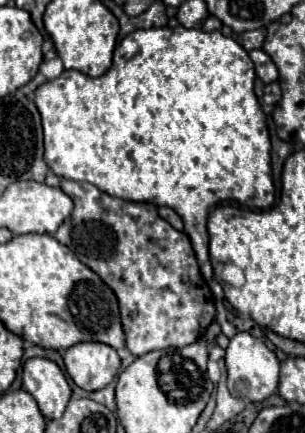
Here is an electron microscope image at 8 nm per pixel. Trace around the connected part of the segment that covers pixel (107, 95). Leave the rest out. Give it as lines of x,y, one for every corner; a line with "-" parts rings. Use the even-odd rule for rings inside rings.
185,26
177,28
153,28
153,30
135,30
133,34
127,34
113,54
113,66
101,76
101,78
89,78
81,74
79,70
65,70
59,78
49,80
41,84
35,92
35,104
41,114
43,132
45,132
45,162
47,166
59,176
69,180
81,180
97,186
99,190
133,202
151,202
155,206
169,206
173,208
185,226
185,234
193,242
193,250
197,254
197,262
201,268
201,274
205,280
213,278
213,268
209,264
209,234
207,234
207,210
211,204
217,204
221,200
235,200
245,206
255,206
261,210
267,210
273,204
273,182
271,182
271,142
269,142
269,130
265,124
265,112
261,110
261,104
253,92
253,80
255,70
253,62
249,60
249,54
229,36
223,36
219,30
215,32
203,32
203,30
189,30

